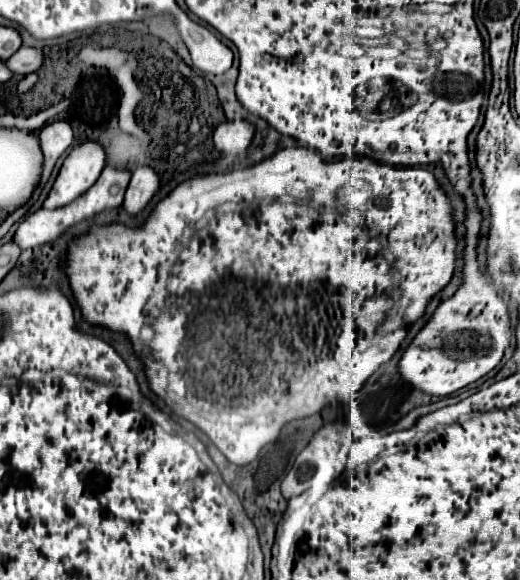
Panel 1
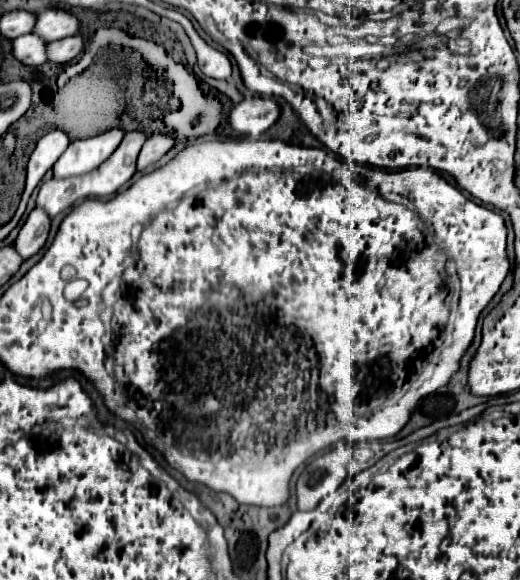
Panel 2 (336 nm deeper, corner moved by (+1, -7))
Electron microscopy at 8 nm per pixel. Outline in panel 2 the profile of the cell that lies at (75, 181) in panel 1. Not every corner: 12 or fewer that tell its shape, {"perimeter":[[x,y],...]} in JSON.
{"perimeter":[[124,130],[70,142],[54,176],[98,168],[118,148]]}

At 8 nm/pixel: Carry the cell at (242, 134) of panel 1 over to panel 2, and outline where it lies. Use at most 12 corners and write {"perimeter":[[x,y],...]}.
{"perimeter":[[252,96],[234,106],[230,124],[256,138],[280,116],[274,98]]}

